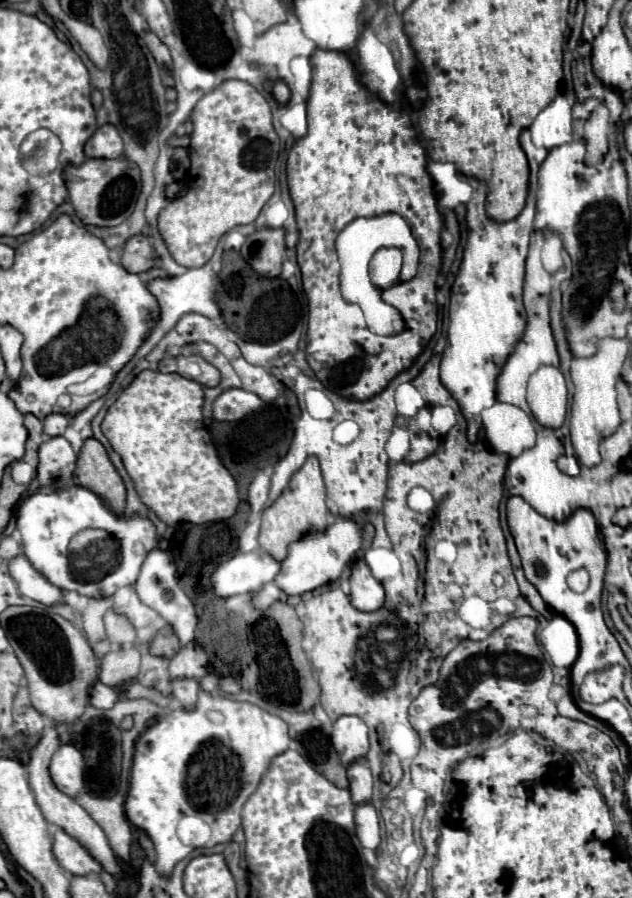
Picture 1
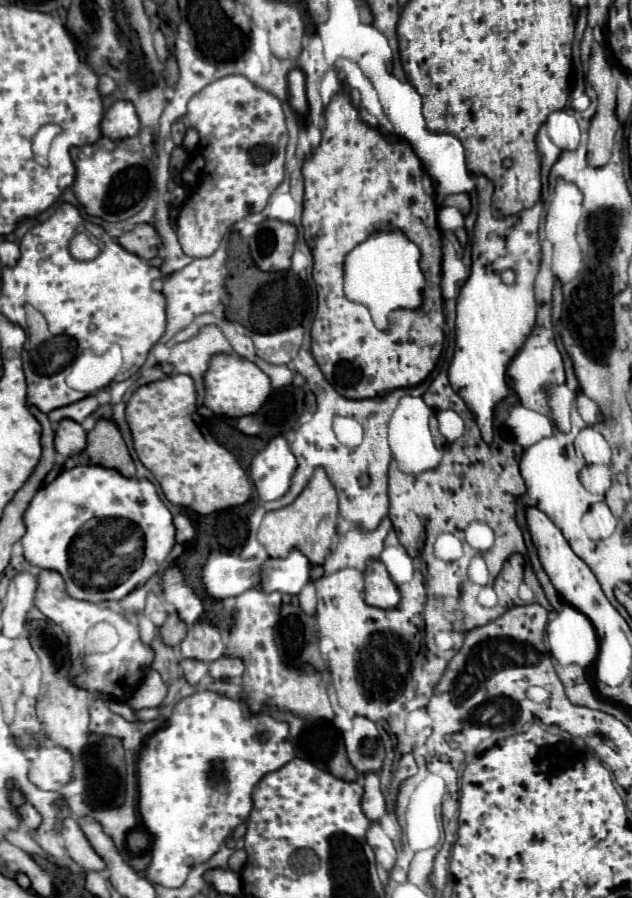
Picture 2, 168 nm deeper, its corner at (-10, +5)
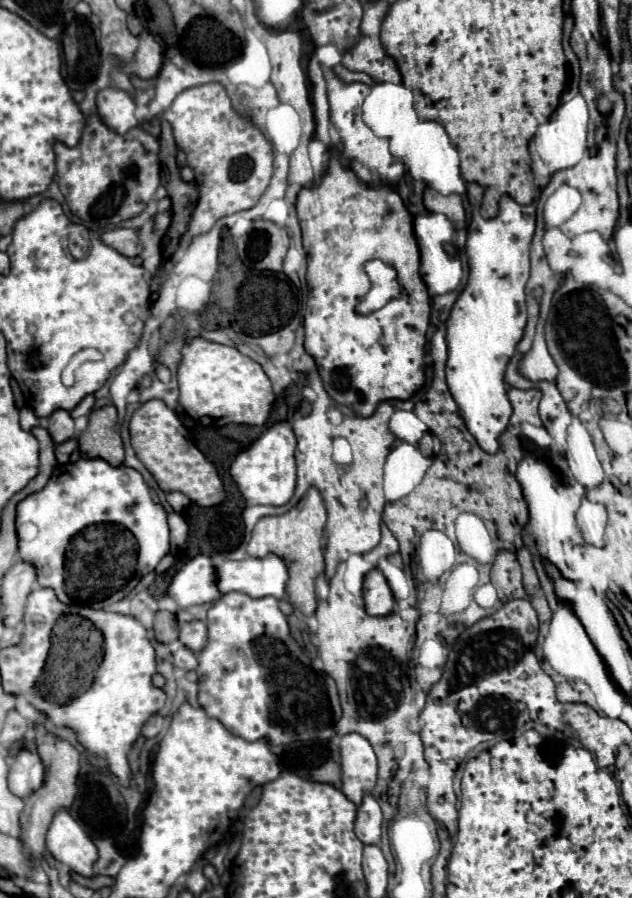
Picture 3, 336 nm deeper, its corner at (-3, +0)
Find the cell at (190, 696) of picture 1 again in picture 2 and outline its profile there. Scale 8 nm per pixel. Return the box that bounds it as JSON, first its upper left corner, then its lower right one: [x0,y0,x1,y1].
[181,660,207,686]

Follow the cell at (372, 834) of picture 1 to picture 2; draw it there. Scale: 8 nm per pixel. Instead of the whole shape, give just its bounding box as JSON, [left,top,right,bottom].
[367,822,397,870]

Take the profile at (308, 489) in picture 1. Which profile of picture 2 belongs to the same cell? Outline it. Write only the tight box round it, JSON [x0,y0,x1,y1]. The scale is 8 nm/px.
[257,468,337,564]

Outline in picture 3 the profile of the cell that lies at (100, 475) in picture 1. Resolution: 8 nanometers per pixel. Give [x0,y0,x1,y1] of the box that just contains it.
[78,405,124,467]

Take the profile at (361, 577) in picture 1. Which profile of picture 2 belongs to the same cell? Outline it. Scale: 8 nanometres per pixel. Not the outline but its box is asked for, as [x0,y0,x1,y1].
[365,560,399,608]

